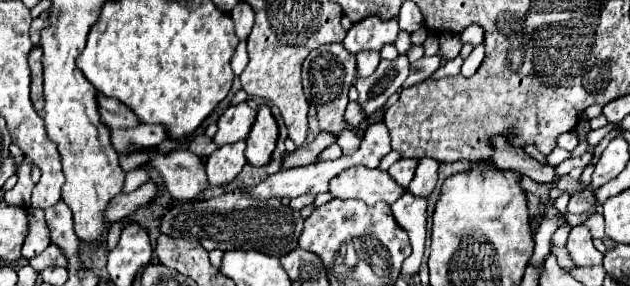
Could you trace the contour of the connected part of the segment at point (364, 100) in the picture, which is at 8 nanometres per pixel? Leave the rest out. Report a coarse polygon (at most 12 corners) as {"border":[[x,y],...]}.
{"border":[[405,55],[381,59],[373,75],[357,79],[359,103],[371,115],[409,75]]}

